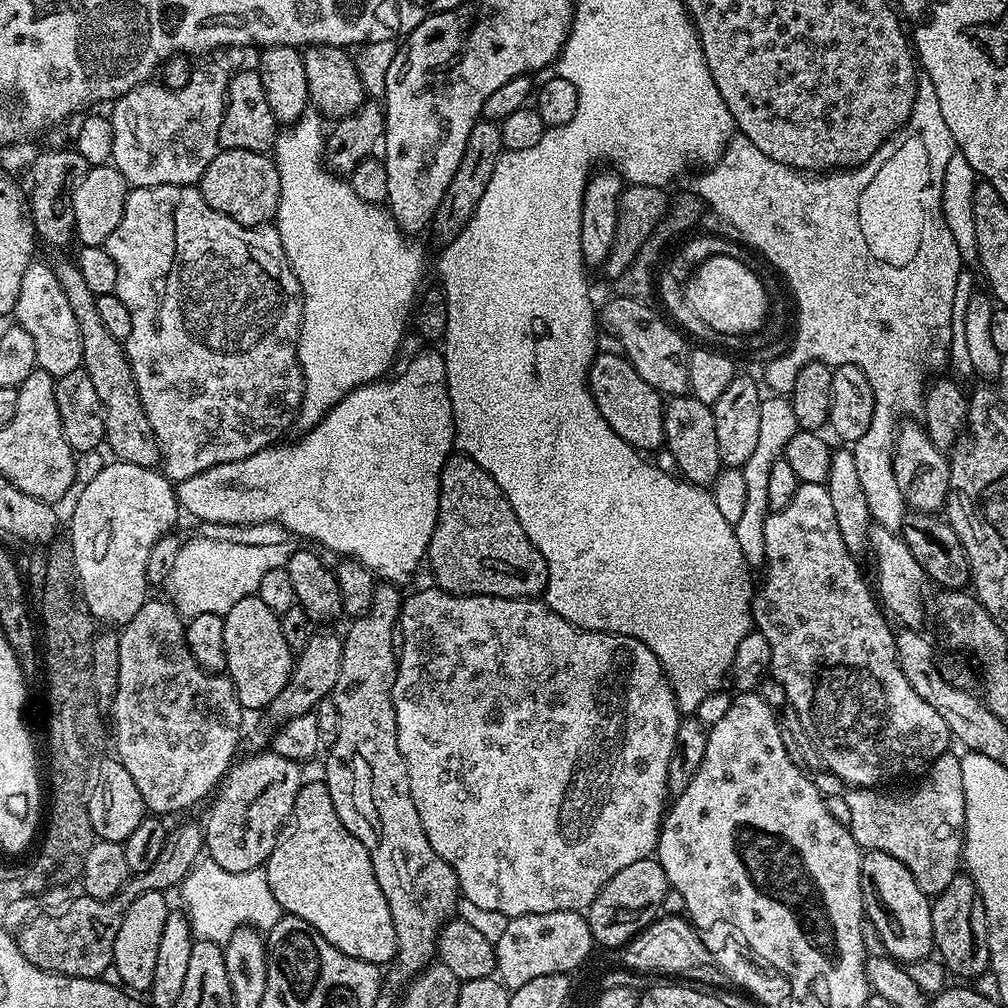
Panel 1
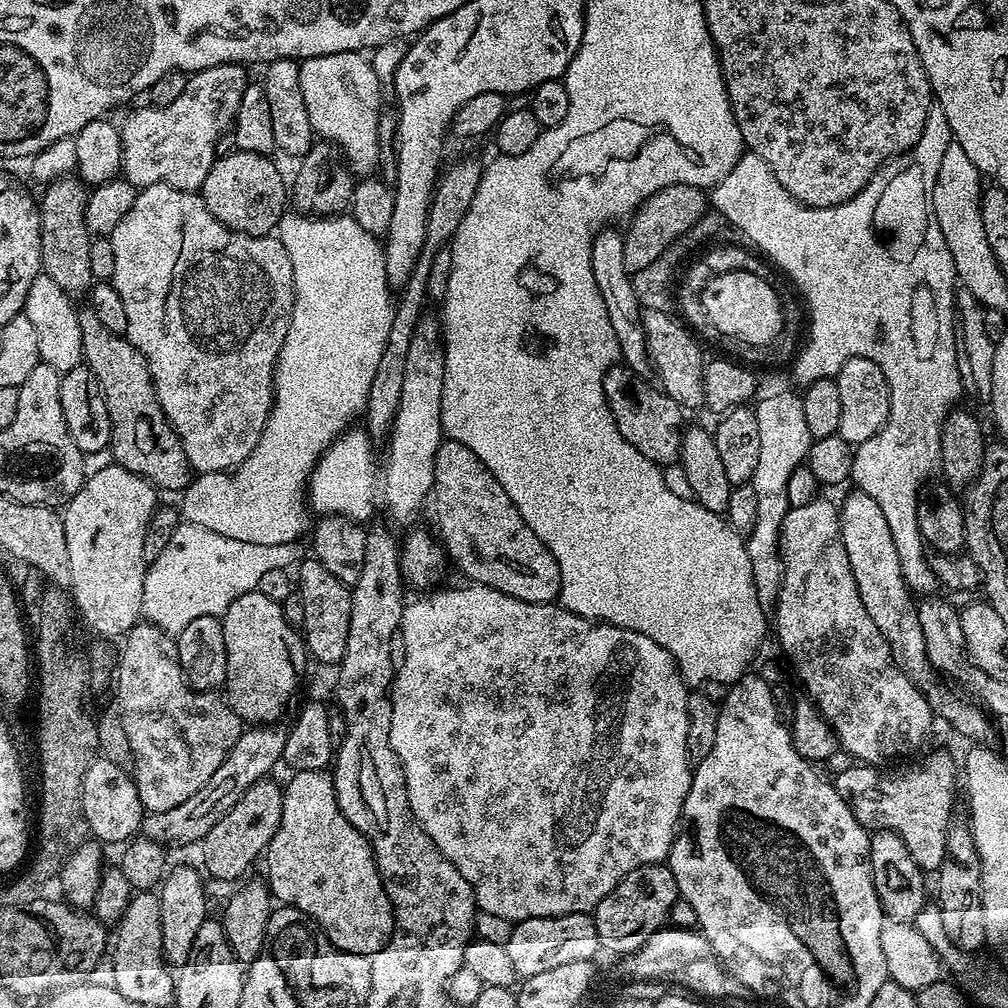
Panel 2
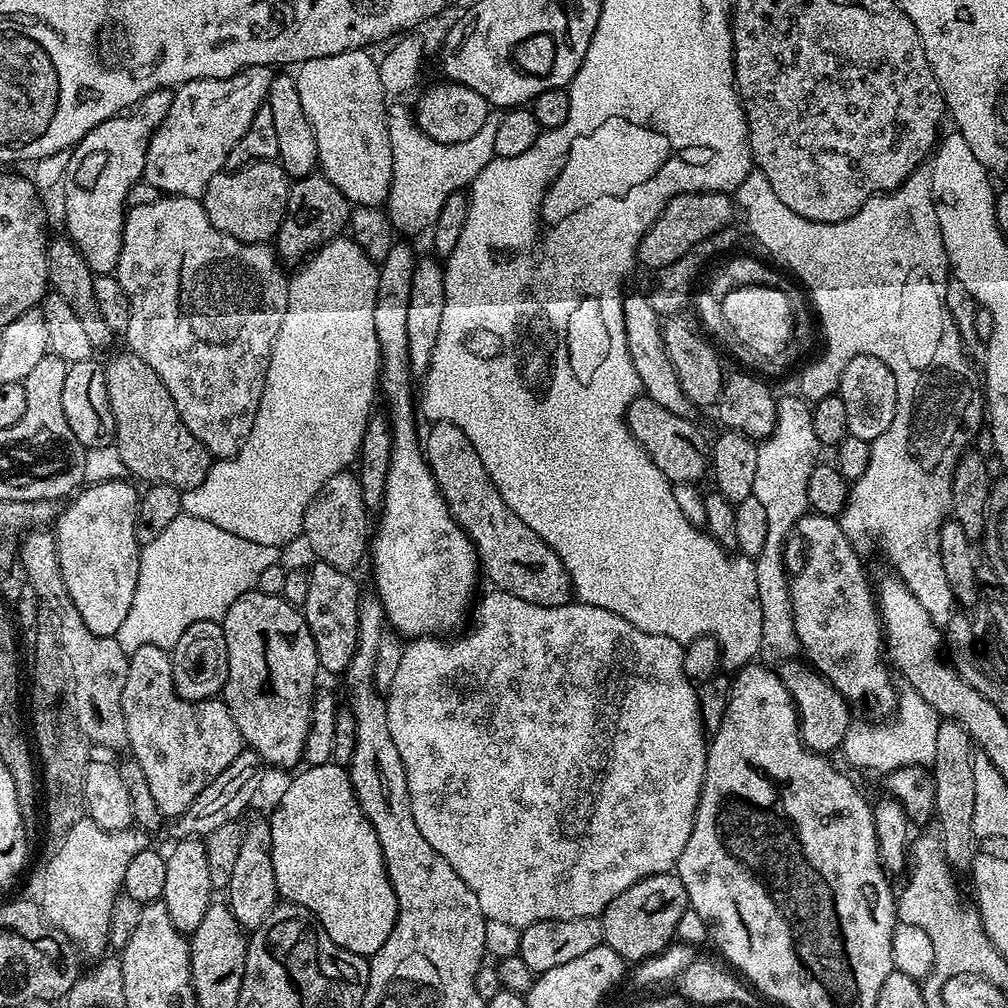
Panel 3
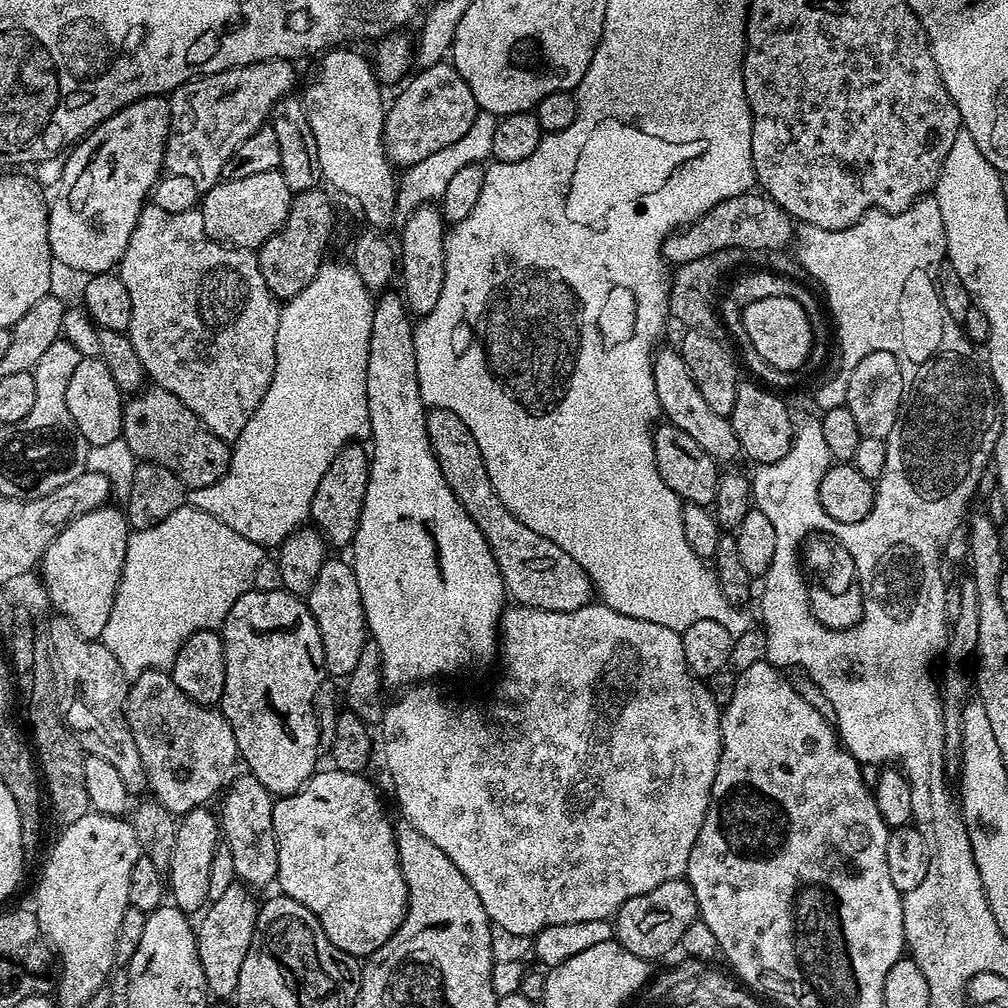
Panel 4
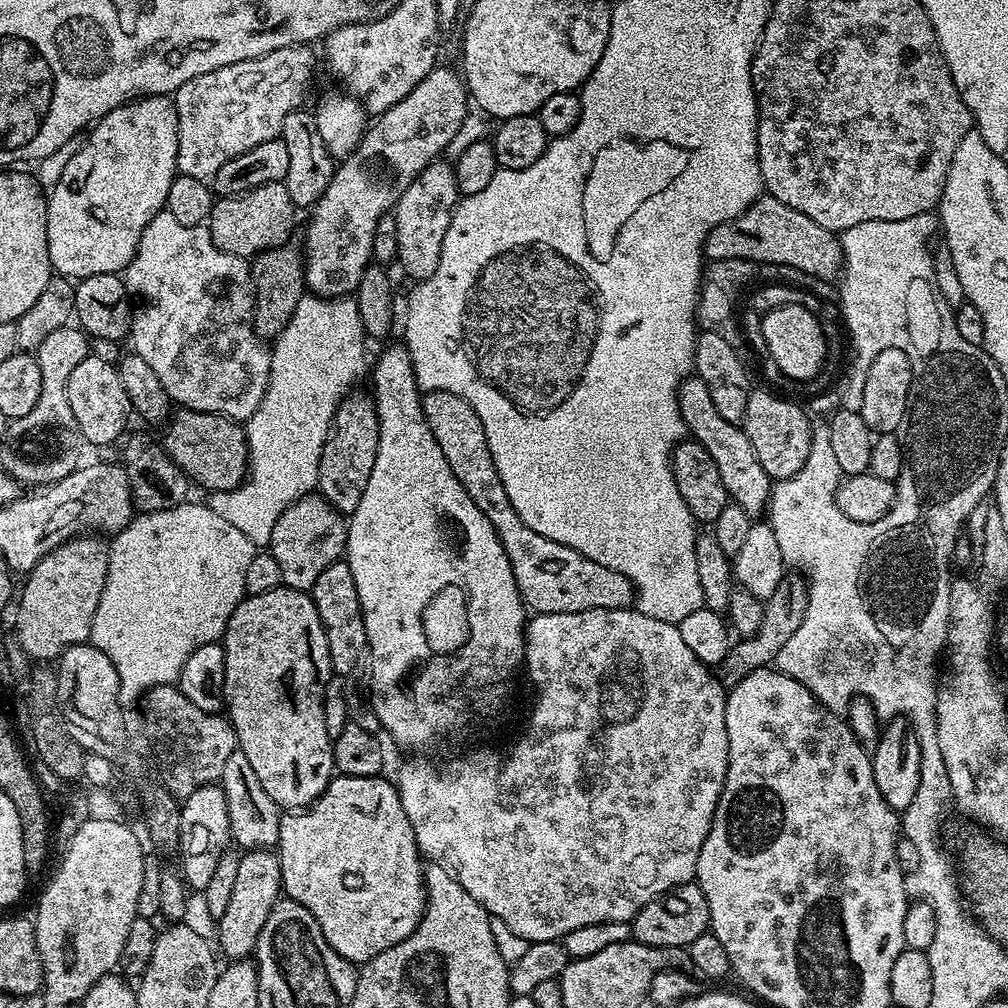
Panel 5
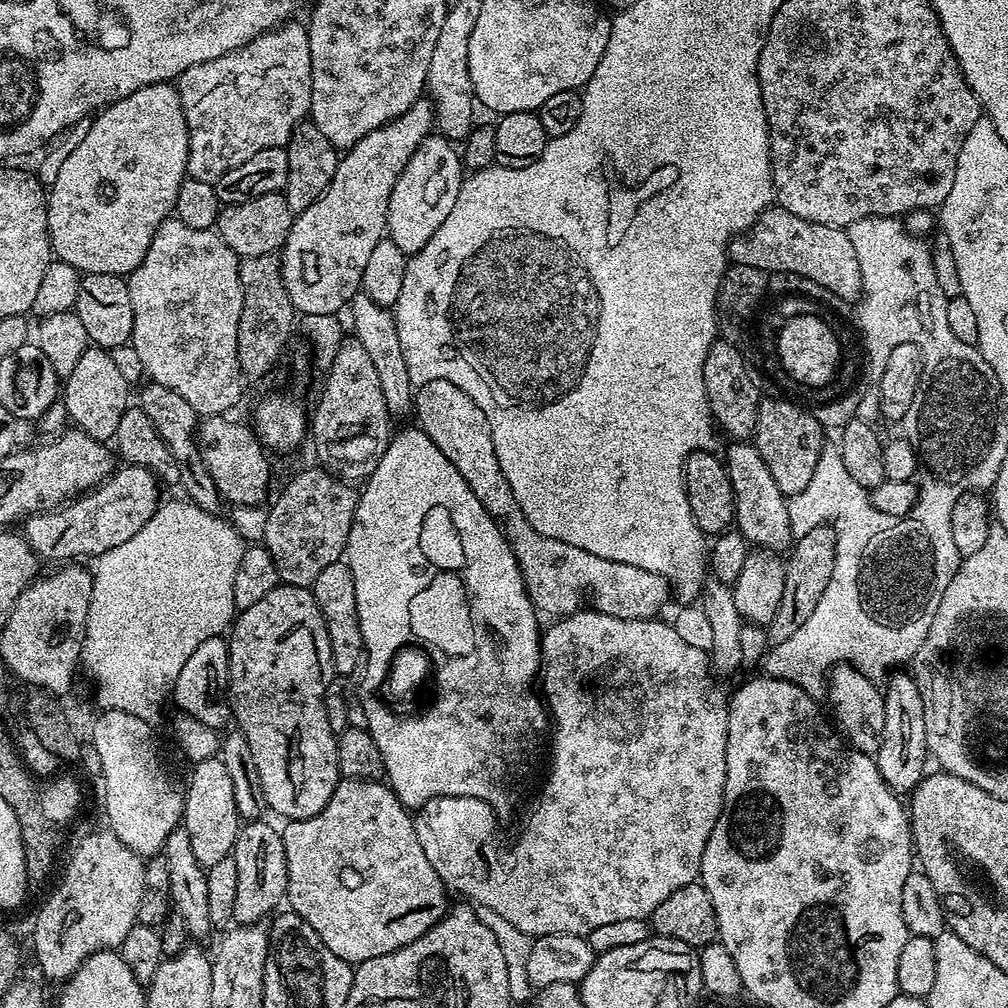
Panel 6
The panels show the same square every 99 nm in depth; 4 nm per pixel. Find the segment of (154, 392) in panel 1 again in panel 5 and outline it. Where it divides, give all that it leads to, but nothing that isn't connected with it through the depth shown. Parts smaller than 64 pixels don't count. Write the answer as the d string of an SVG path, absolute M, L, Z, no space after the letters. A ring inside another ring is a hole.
M165 210L153 218L146 230L142 230L138 250L124 269L122 279L129 297L136 303L132 313L131 351L137 352L154 369L169 401L176 403L177 400L180 408L247 422L254 410L258 410L262 394L266 394L272 361L269 345L261 340L252 325L256 299L249 261L243 256L218 250L207 227L182 226L174 214Z

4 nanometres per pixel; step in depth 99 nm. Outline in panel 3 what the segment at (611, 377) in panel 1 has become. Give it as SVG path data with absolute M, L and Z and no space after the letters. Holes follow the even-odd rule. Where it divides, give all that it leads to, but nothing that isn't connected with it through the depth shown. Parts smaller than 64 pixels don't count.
M646 394L635 396L628 407L626 417L628 429L634 438L646 450L648 457L662 470L662 474L672 485L688 483L699 485L703 476L710 472L710 448L704 445L704 436L691 423L689 417L670 414L663 406L658 406Z

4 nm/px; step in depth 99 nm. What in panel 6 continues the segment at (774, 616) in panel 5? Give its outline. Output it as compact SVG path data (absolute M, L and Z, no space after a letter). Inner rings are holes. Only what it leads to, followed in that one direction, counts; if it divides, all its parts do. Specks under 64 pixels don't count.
M828 526L816 527L809 533L795 537L784 565L786 586L782 586L782 606L778 606L778 614L766 626L769 645L786 642L786 638L790 638L790 634L795 634L797 630L802 630L806 618L814 614L818 598L822 598L826 586L830 586L830 578L834 574L835 548L836 536Z

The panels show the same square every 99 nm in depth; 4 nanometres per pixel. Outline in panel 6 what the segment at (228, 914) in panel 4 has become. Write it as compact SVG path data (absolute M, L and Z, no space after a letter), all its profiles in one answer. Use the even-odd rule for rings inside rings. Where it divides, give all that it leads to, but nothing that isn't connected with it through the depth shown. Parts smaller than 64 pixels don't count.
M267 819L249 820L241 827L231 856L238 866L238 891L234 897L233 921L237 925L259 924L263 916L285 899L288 891L286 850L279 827L267 824Z

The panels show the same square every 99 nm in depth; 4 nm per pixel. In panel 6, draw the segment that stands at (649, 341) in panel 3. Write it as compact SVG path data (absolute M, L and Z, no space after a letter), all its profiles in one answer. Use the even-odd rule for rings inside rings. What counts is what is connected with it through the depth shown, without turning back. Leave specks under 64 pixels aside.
M732 442L729 445L726 467L734 490L735 527L748 539L749 545L763 546L768 550L787 549L794 540L788 513L789 497L778 490L778 482L774 482L766 462L762 462L762 454L758 454L755 443Z

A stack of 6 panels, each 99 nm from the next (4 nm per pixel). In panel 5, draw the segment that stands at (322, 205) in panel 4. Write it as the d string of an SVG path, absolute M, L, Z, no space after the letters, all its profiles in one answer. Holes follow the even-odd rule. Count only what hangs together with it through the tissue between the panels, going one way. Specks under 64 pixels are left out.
M289 242L258 253L251 261L252 285L254 286L254 318L252 325L265 342L275 341L290 322L298 302L306 295L304 282L304 258L299 247Z

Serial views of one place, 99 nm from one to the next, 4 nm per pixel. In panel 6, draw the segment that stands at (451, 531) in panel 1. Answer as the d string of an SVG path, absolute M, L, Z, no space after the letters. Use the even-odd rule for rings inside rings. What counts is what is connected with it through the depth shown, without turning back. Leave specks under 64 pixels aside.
M435 380L419 385L414 392L415 423L454 462L458 474L466 478L466 486L474 490L474 498L486 506L494 522L504 531L508 545L520 567L524 588L536 607L548 618L563 618L581 611L587 606L593 612L610 614L614 618L650 620L664 603L670 600L670 581L662 573L642 570L642 566L630 566L626 562L610 562L610 558L598 558L570 546L570 542L558 542L558 538L546 538L538 534L522 514L502 466L498 466L498 454L494 454L494 438L490 434L490 422L478 407L478 402L458 390L454 382Z

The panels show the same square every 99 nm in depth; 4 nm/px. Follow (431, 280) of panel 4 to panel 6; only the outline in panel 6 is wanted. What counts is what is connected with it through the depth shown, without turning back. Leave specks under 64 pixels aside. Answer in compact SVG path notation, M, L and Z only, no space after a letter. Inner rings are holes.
M439 134L426 137L418 150L410 154L410 162L406 162L402 174L398 174L398 182L394 182L388 207L386 236L405 254L422 250L422 246L426 246L426 242L434 238L434 230L438 230L438 226L446 222L446 214L450 214L450 209L458 198L466 169L461 153L452 148L455 148L453 141L446 140Z

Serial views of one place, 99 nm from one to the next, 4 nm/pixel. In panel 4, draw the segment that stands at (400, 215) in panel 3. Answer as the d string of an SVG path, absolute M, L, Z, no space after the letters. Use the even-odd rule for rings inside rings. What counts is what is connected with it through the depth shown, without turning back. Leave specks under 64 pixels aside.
M484 110L477 111L473 125L462 134L458 141L427 158L416 162L405 169L399 177L396 192L396 210L399 215L407 216L423 204L439 201L445 193L446 184L456 171L463 167L487 161L492 154L494 144L494 131L497 125L497 115Z

